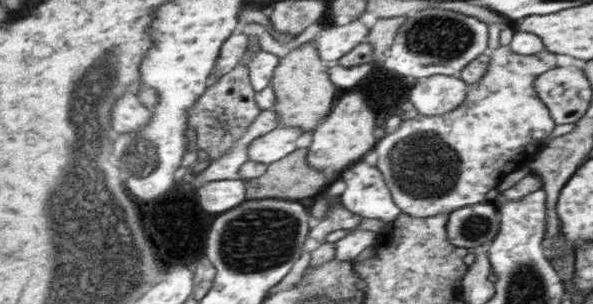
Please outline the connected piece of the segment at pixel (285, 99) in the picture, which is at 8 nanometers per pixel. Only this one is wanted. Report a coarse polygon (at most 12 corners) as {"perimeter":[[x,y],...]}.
{"perimeter":[[314,46],[278,58],[277,126],[316,126],[334,86]]}

